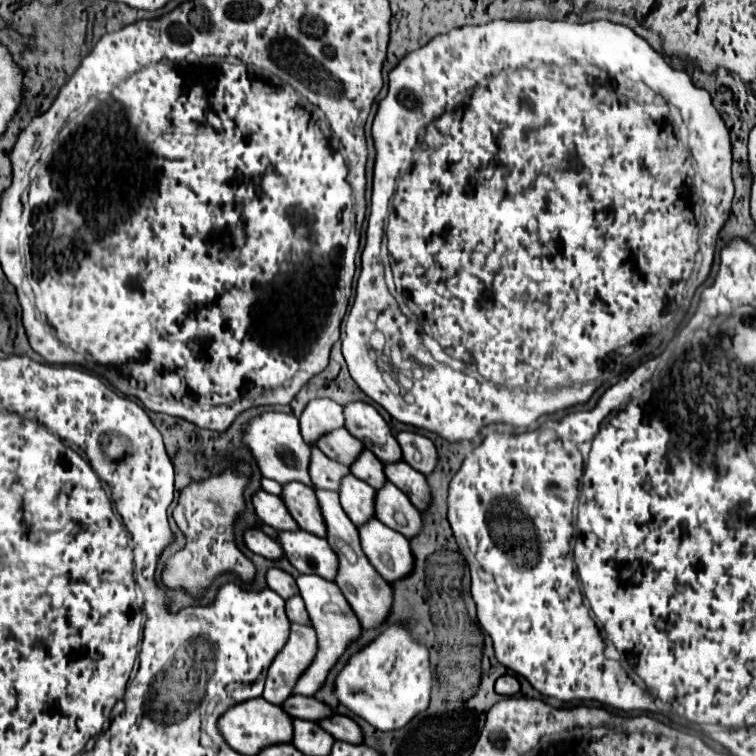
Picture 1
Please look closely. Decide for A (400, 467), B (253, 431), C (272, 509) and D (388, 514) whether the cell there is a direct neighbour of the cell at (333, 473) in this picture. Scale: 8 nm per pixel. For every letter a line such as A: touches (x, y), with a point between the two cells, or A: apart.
A: apart
B: touches (308, 466)
C: apart
D: apart

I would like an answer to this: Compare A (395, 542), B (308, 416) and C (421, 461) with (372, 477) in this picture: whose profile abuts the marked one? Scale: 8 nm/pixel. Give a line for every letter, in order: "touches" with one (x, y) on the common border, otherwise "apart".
A: apart
B: apart
C: apart

